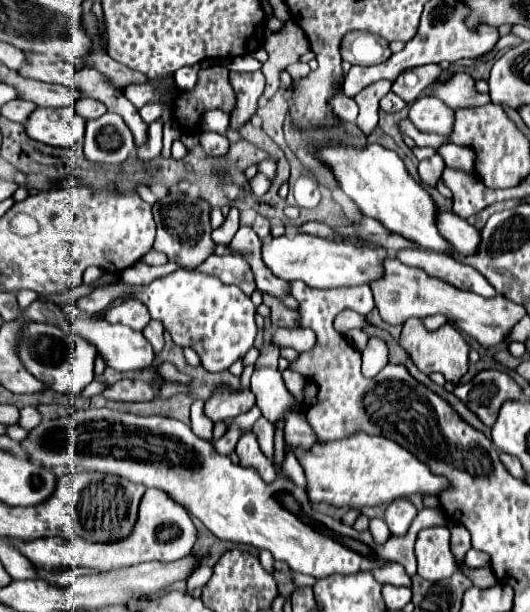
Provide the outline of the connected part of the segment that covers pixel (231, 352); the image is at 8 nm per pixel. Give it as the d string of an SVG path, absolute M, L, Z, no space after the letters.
M179 269L151 281L149 285L107 285L93 289L87 297L79 299L79 303L83 311L105 311L113 301L129 297L141 301L149 309L151 319L163 323L175 345L193 349L201 357L201 365L211 373L229 369L255 343L257 309L251 303L251 297L247 297L239 287L225 285L219 279L199 271Z

